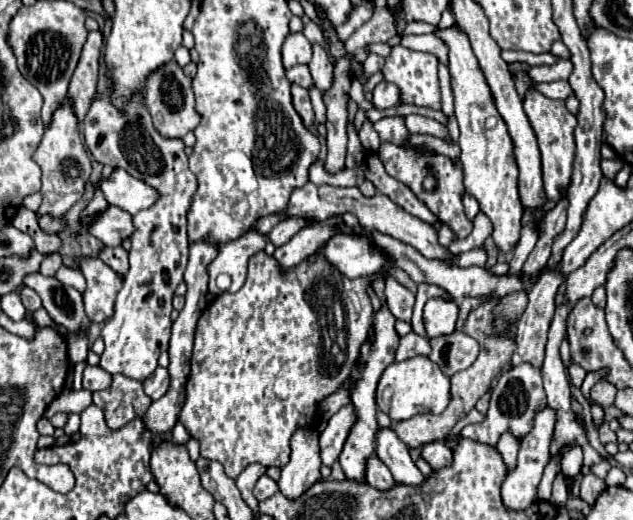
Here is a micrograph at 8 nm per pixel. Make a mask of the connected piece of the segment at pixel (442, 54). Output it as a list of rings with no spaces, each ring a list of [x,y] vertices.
[[[425,34],[425,36],[403,36],[401,44],[409,50],[419,50],[419,52],[431,52],[435,54],[441,64],[447,66],[447,46],[443,44],[443,40],[435,34]]]

